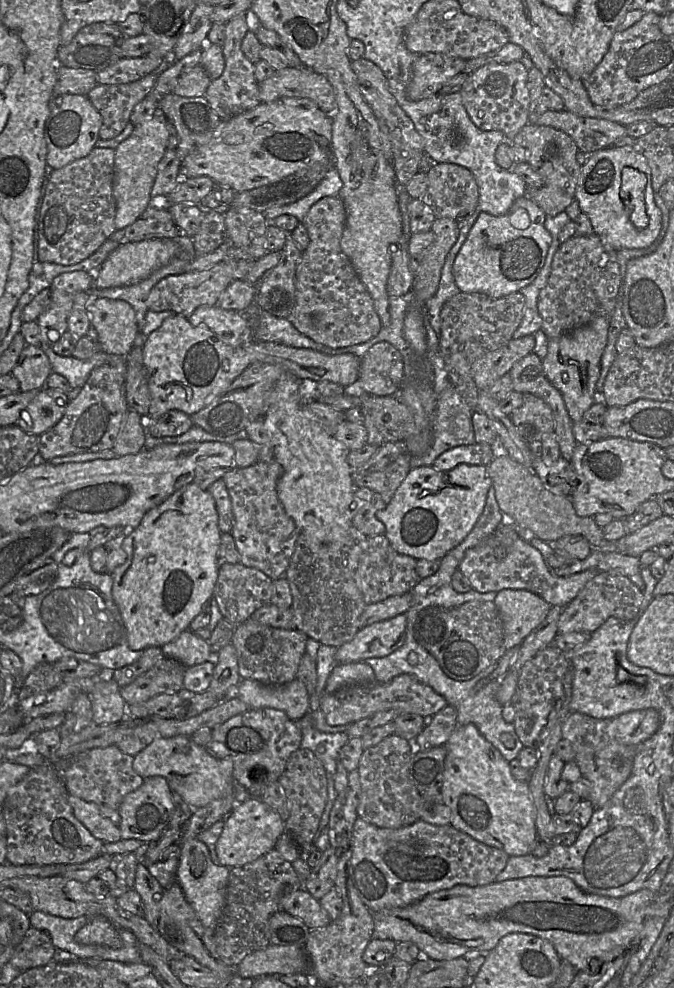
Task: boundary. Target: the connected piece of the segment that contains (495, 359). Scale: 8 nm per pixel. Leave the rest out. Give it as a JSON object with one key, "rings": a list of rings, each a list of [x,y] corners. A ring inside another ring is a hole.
{"rings":[[[533,335],[511,339],[501,348],[478,359],[472,367],[472,377],[479,390],[488,389],[497,379],[508,374],[512,366],[531,354],[535,346]]]}

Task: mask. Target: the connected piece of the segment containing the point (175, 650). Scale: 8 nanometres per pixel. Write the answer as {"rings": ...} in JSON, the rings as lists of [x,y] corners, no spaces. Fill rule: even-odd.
{"rings":[[[189,629],[182,631],[174,640],[164,644],[161,650],[165,658],[173,658],[185,667],[200,664],[211,659],[212,652],[207,640]]]}

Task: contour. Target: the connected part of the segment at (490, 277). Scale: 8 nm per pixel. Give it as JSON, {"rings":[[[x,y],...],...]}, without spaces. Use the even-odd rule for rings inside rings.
{"rings":[[[526,195],[516,199],[502,216],[481,212],[452,266],[454,281],[460,292],[501,298],[529,285],[539,274],[551,244],[551,235],[544,228],[545,218],[542,209]]]}

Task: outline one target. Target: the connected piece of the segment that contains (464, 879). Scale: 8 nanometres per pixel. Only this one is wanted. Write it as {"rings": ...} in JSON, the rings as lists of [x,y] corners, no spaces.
{"rings":[[[358,817],[352,831],[349,877],[362,902],[371,912],[376,913],[384,909],[405,907],[430,893],[456,885],[475,887],[490,884],[496,881],[509,857],[505,851],[479,842],[452,825],[436,826],[419,819],[401,828],[380,828]]]}

